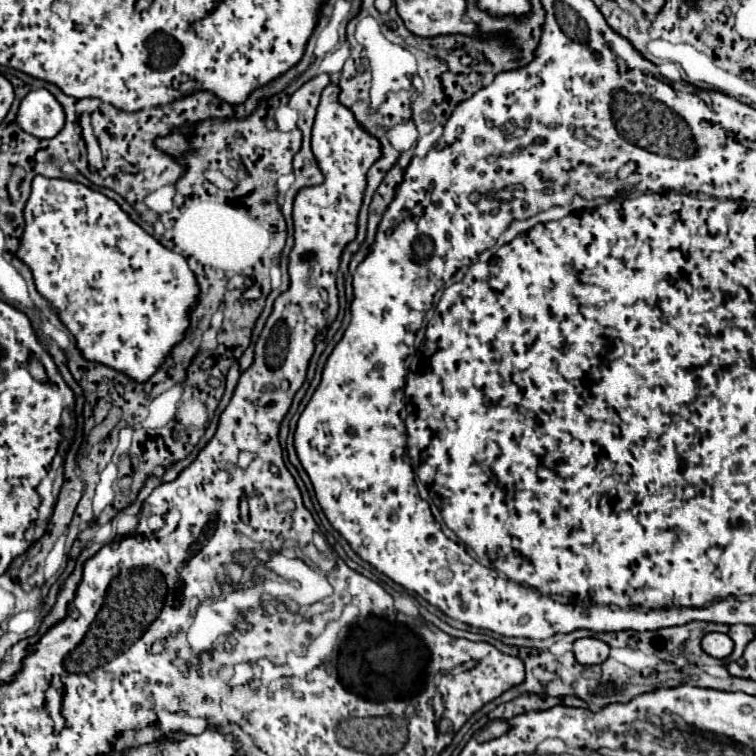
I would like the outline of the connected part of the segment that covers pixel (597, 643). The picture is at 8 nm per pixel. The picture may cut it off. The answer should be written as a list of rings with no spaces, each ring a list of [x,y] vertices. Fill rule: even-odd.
[[[580,638],[574,642],[574,656],[580,664],[592,666],[592,664],[602,664],[610,654],[608,644],[596,638]]]

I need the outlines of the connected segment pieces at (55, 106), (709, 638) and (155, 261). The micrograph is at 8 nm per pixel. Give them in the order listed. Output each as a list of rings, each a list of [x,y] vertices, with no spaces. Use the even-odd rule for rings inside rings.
[[[46,88],[28,92],[16,114],[18,126],[36,138],[54,138],[64,128],[64,120],[62,106]]]
[[[712,632],[712,634],[706,634],[704,640],[702,640],[702,650],[714,658],[728,658],[734,650],[734,642],[726,636],[726,634],[720,634],[720,632]]]
[[[36,176],[24,208],[24,234],[16,250],[34,276],[36,290],[58,308],[58,318],[76,340],[76,348],[88,362],[100,362],[134,382],[146,382],[164,364],[172,346],[184,338],[190,322],[188,310],[200,294],[194,272],[184,256],[164,248],[140,228],[114,200],[80,182]]]

